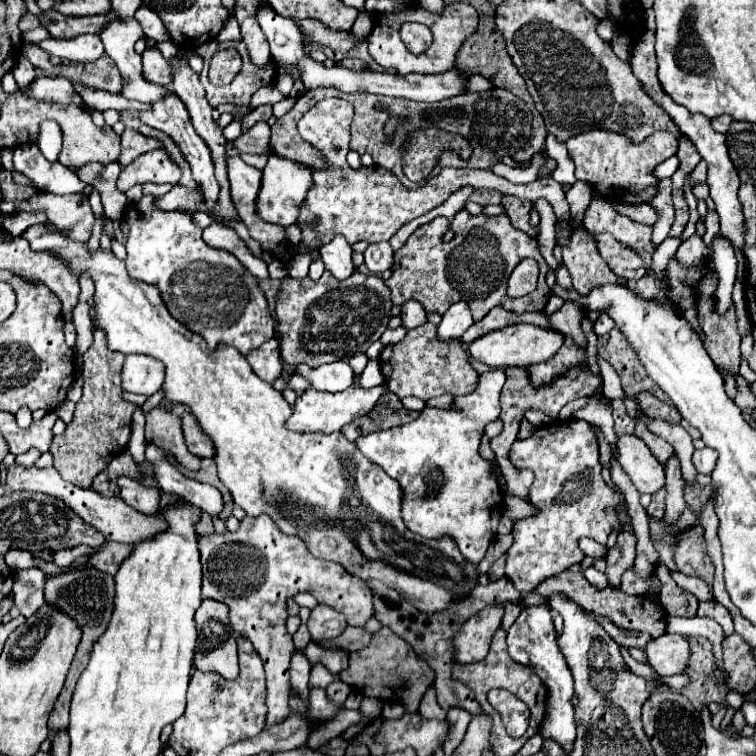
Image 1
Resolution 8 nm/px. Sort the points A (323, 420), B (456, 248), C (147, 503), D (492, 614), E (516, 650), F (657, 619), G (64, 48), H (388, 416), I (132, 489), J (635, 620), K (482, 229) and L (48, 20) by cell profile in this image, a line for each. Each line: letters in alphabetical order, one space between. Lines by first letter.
A
B K
C I
D
E
F J
G
H
L

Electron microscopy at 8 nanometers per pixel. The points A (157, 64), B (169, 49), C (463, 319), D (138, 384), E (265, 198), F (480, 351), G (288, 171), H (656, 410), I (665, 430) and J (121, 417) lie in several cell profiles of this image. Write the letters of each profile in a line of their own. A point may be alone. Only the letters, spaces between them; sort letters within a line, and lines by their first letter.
A
B
C
D
E G
F
H
I
J

